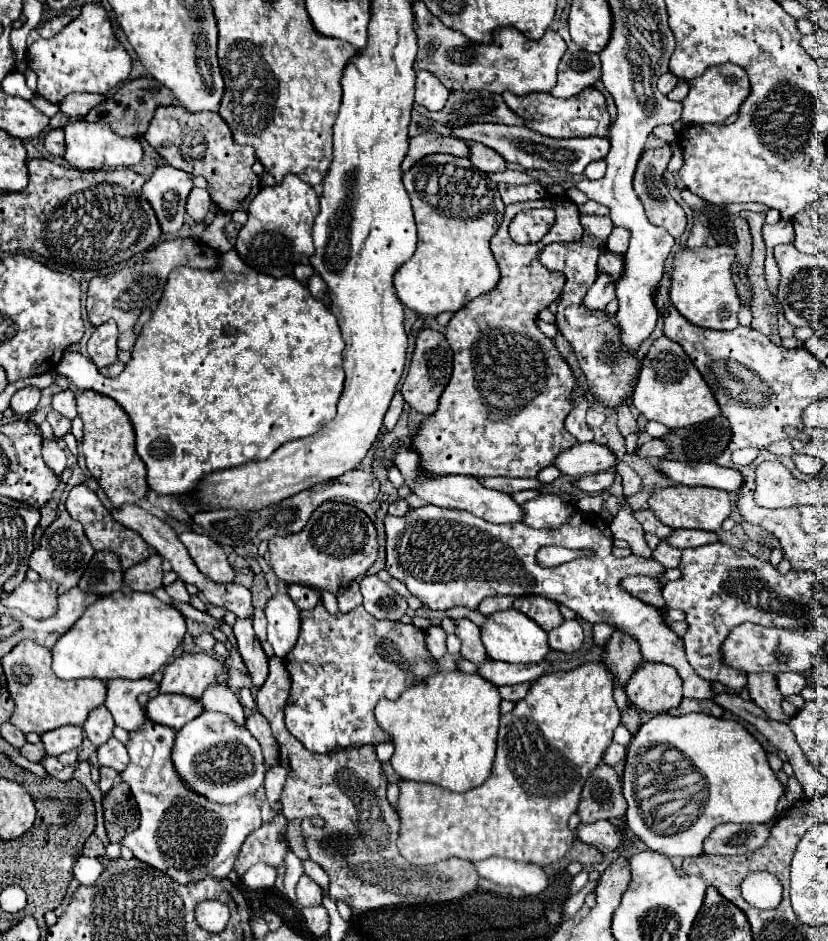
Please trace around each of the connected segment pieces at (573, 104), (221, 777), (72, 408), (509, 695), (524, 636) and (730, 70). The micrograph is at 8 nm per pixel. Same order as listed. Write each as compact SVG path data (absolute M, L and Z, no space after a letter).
M588 88L584 90L580 96L562 100L562 98L554 98L552 94L526 94L526 96L516 96L512 92L504 92L502 94L504 102L508 104L508 108L512 108L516 114L526 118L526 124L544 134L544 136L552 136L552 138L572 138L572 136L608 136L608 128L610 128L610 116L606 112L606 102L604 96L596 90L596 88Z
M202 712L176 732L172 764L180 780L196 794L216 802L234 804L242 796L254 796L264 784L266 768L258 740L220 712Z
M62 390L54 396L52 408L70 420L76 418L76 394L72 390Z
M522 682L522 684L516 684L516 686L500 686L498 692L500 692L502 700L518 702L518 700L522 700L528 694L530 686L532 686L532 682Z
M514 608L488 616L488 620L482 624L480 630L482 630L482 642L486 646L486 652L494 660L512 662L512 664L538 664L546 660L550 652L548 634L536 622L532 622L522 612L516 612Z
M718 64L710 66L702 76L690 80L690 94L682 100L684 112L682 120L686 124L708 124L708 122L724 122L728 116L736 114L740 110L740 104L750 94L750 82L744 72L744 68L736 64Z

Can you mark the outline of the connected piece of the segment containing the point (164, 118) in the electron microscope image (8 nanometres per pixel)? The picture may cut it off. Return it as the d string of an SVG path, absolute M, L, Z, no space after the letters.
M160 106L152 116L144 138L174 168L204 176L214 204L224 212L248 210L248 204L260 192L260 178L252 172L252 164L256 162L252 148L234 144L228 124L216 112L192 114L182 106Z

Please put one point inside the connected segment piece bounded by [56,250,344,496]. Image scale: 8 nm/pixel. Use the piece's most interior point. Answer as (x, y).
(233, 364)

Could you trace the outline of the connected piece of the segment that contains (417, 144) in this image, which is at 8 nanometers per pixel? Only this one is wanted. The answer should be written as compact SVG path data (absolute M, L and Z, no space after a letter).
M436 132L418 134L418 136L410 138L410 148L408 148L408 154L402 162L402 170L408 172L412 168L412 164L416 164L420 158L424 158L428 154L438 154L438 152L468 158L468 144L464 140L456 140L456 138L450 138L450 136L440 136Z

